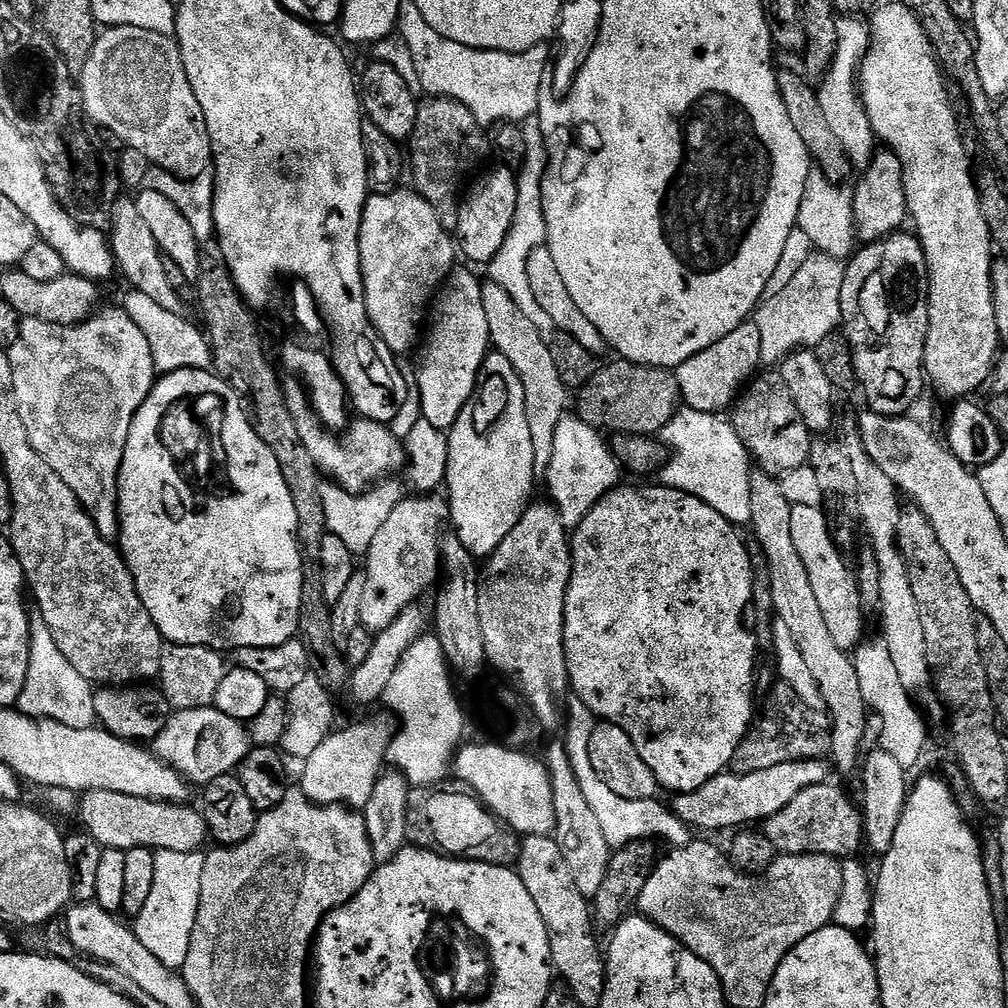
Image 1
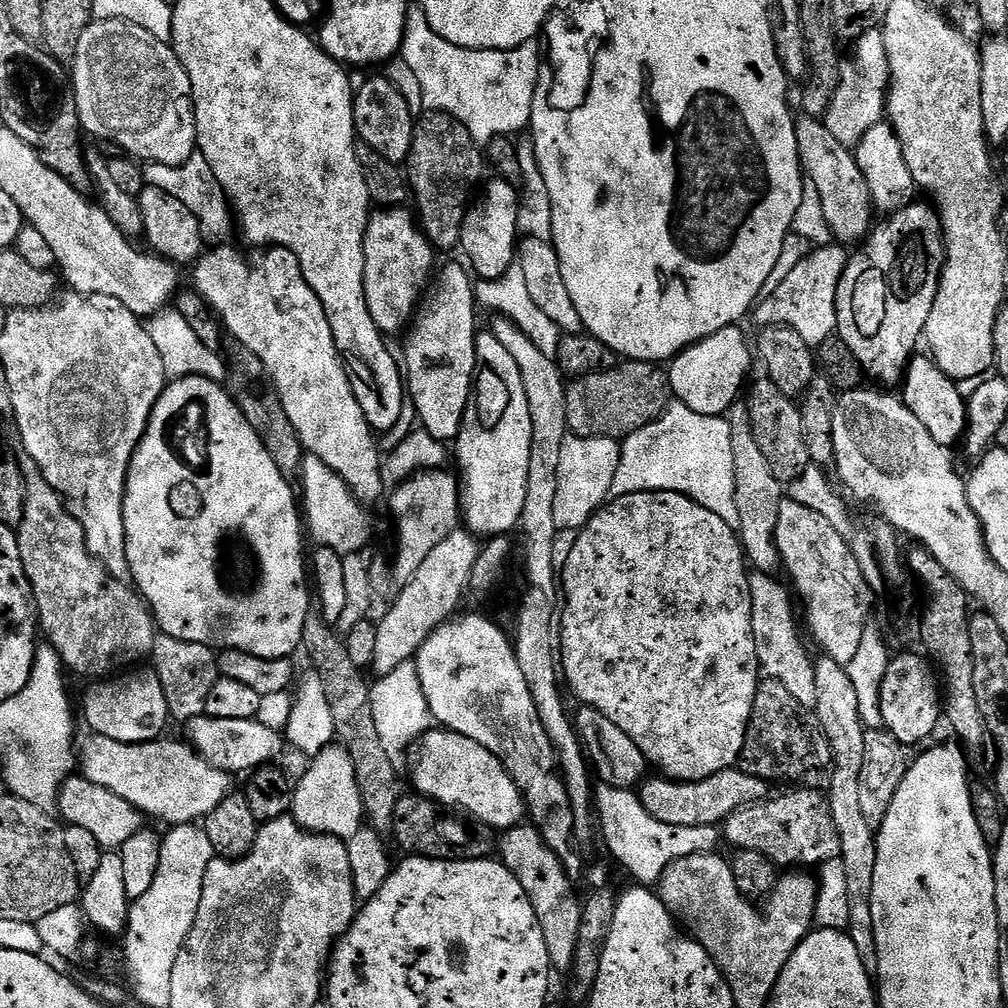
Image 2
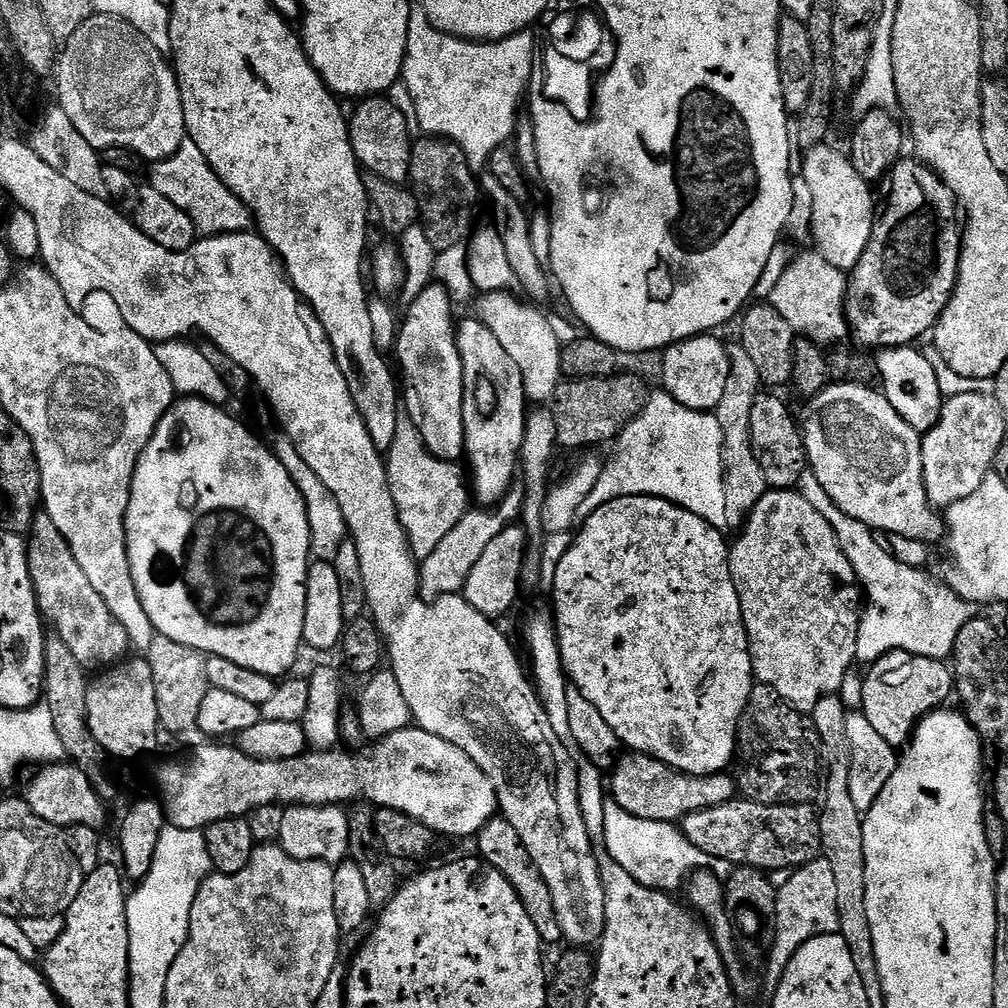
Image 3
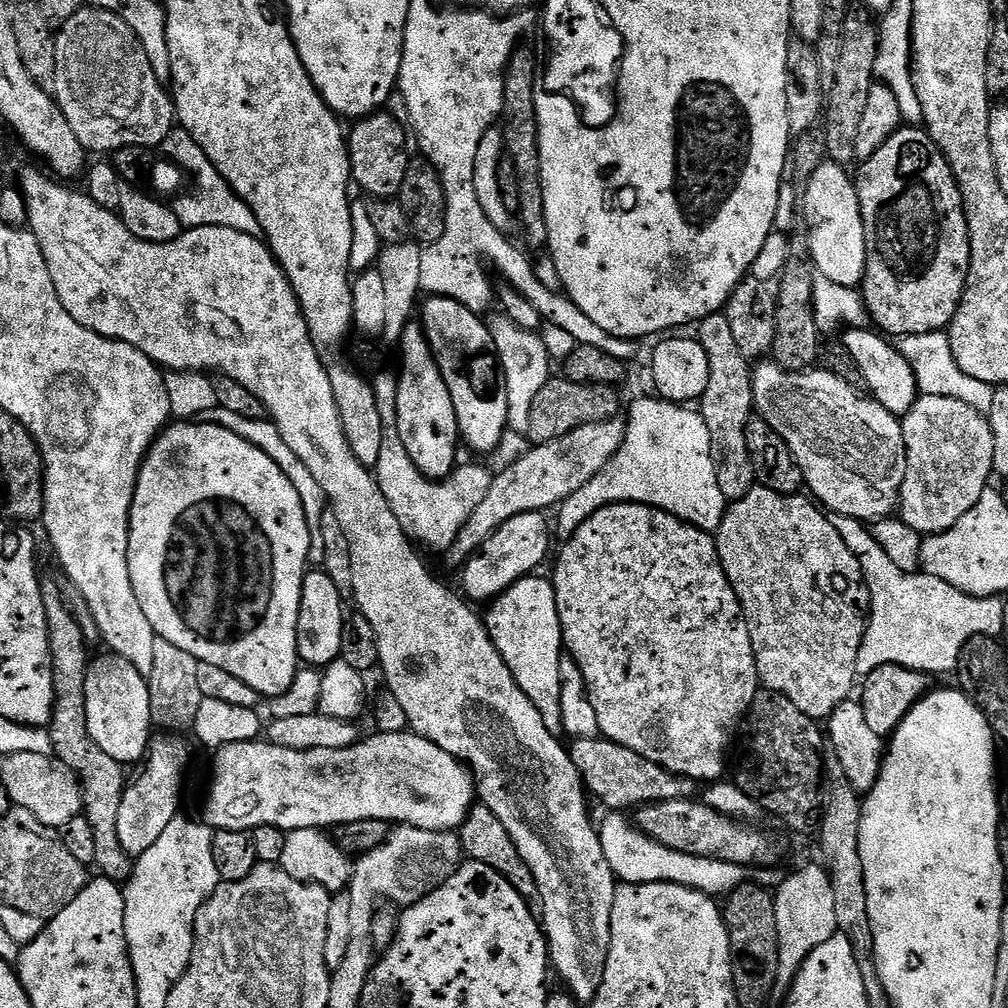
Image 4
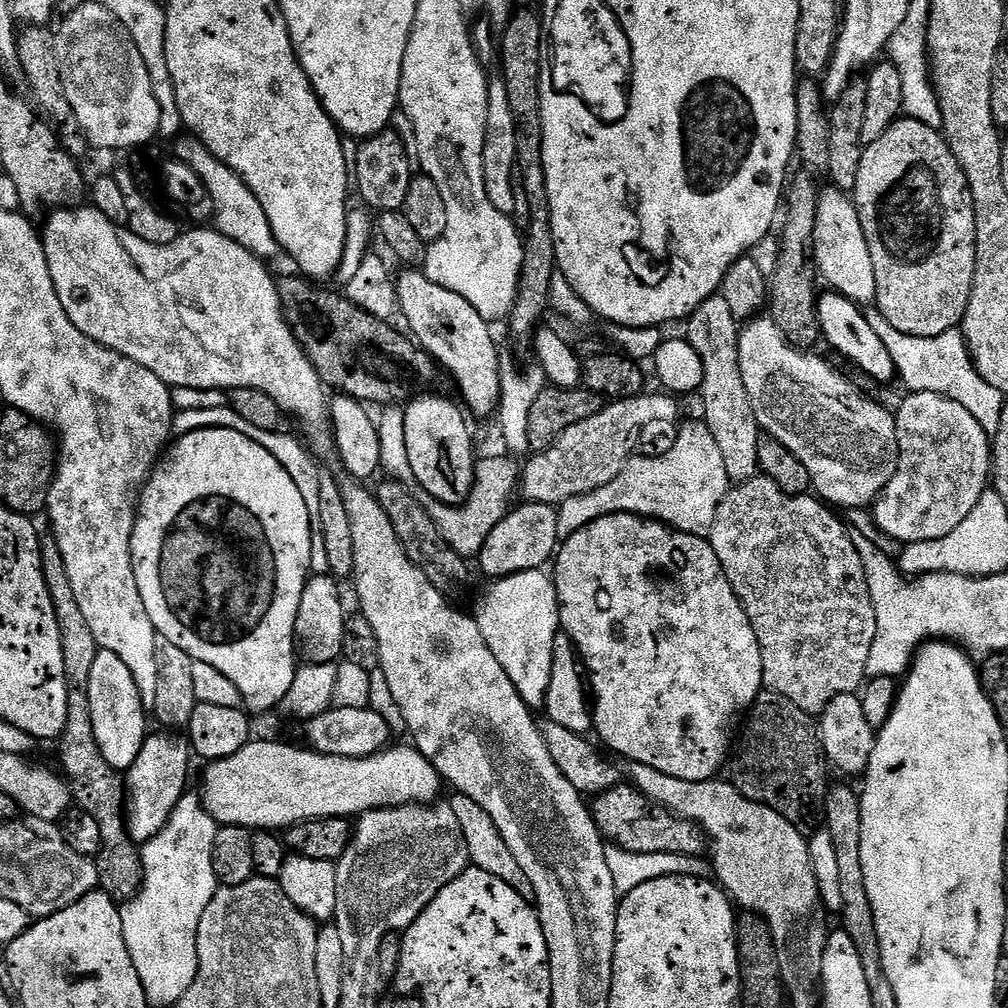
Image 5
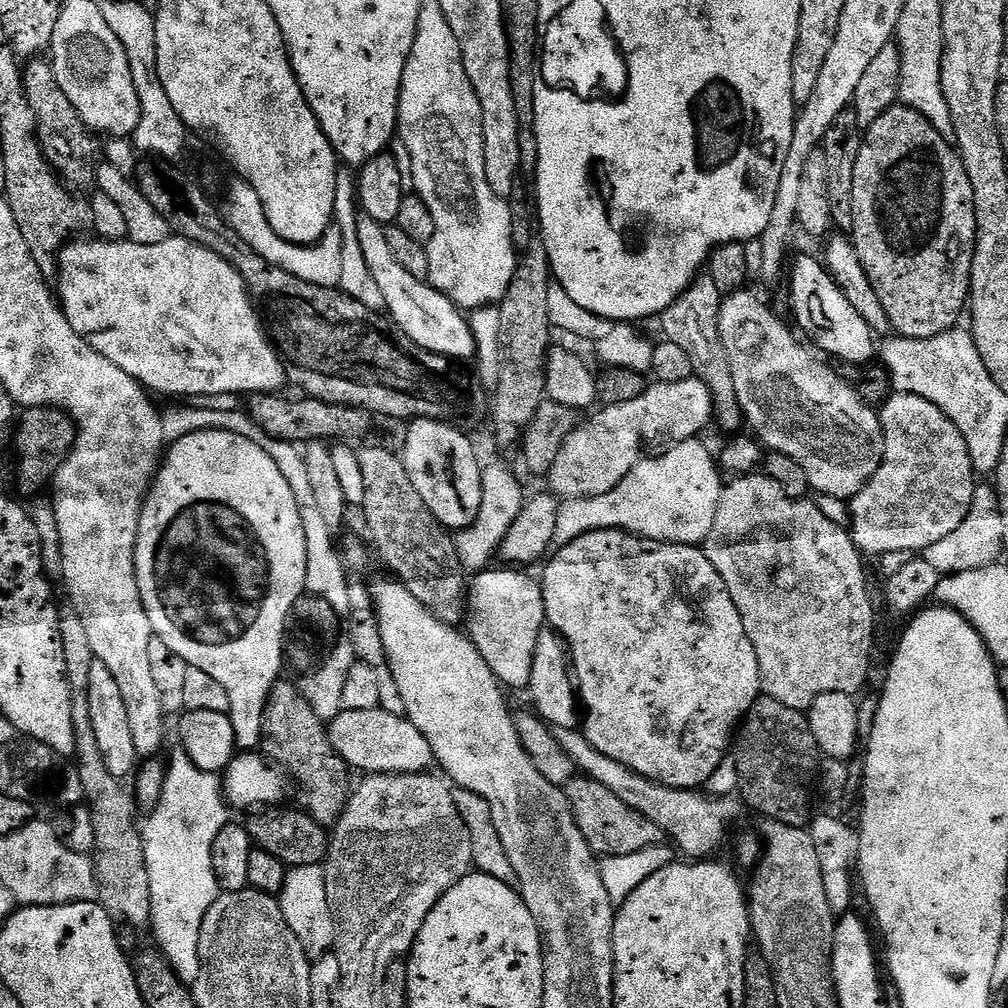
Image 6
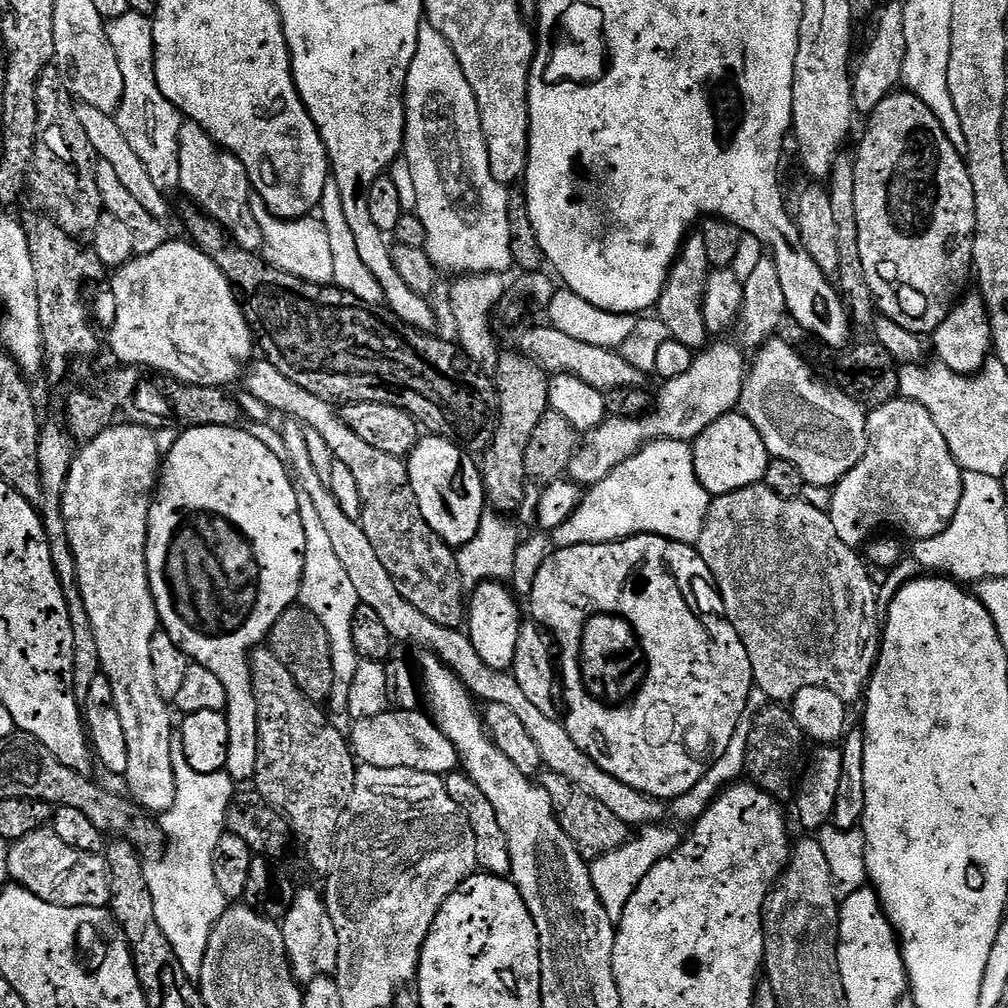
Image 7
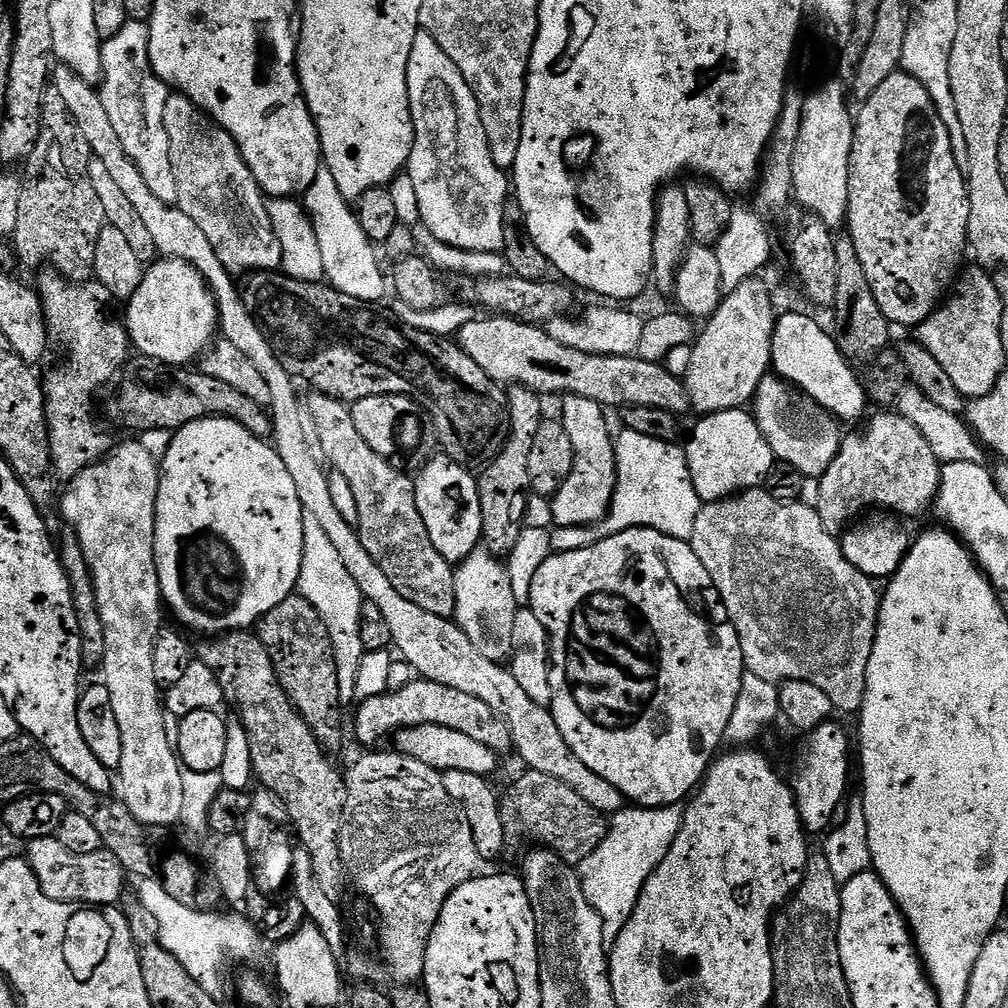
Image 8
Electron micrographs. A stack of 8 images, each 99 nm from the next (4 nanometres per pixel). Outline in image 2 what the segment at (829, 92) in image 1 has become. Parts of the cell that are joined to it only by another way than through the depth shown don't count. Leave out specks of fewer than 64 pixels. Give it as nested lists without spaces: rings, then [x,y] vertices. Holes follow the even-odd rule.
[[[871,28],[855,41],[853,48],[856,49],[852,52],[852,61],[843,65],[834,98],[822,118],[826,130],[830,130],[830,134],[834,134],[838,142],[842,142],[842,146],[851,149],[855,149],[862,134],[866,134],[870,126],[885,119],[888,100],[888,59],[883,31],[880,28]]]

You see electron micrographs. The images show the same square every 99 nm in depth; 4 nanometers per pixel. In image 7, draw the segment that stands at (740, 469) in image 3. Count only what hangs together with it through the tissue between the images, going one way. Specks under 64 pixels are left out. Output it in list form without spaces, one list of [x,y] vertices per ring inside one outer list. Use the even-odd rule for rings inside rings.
[[[689,235],[671,270],[668,271],[668,281],[654,309],[655,315],[668,327],[669,337],[693,350],[703,349],[710,340],[704,317],[704,295],[708,285],[708,273],[711,271],[713,266],[710,258],[706,258],[706,242],[703,235]]]

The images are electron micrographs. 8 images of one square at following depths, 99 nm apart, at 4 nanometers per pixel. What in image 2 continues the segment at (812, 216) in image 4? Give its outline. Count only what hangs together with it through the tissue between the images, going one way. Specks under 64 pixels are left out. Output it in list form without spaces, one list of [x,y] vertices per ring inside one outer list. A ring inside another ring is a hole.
[[[801,115],[796,120],[796,141],[800,167],[804,169],[806,179],[814,182],[818,190],[822,214],[826,216],[833,237],[840,242],[863,241],[873,227],[874,209],[872,195],[866,186],[866,178],[862,178],[862,170],[858,170],[853,149],[842,146],[842,142],[826,130],[823,119],[815,116]]]

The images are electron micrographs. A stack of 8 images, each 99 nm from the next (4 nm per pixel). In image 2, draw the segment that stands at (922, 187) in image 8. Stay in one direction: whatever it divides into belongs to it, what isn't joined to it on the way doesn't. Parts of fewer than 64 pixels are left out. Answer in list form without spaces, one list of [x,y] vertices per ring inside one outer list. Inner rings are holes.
[[[919,202],[907,204],[902,210],[885,215],[881,220],[884,221],[881,224],[879,221],[869,231],[863,243],[857,247],[861,248],[856,253],[853,251],[848,257],[848,265],[838,282],[838,290],[836,291],[836,332],[842,338],[842,342],[846,342],[846,346],[850,346],[850,351],[854,354],[854,358],[858,358],[863,375],[867,379],[869,376],[870,379],[877,380],[880,384],[885,384],[885,386],[880,385],[885,389],[892,390],[895,384],[897,387],[901,383],[906,367],[917,351],[916,343],[921,343],[926,318],[930,318],[930,310],[934,306],[934,298],[940,285],[940,269],[944,267],[944,229],[940,227],[940,216],[937,214],[935,207],[928,202],[925,202],[925,204],[919,204]]]

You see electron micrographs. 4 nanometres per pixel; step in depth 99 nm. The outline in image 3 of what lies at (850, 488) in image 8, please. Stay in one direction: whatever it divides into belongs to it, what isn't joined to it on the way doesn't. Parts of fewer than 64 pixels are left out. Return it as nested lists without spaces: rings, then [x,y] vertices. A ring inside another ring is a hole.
[[[966,393],[949,396],[943,401],[940,416],[934,427],[923,433],[920,445],[922,446],[922,470],[924,471],[924,489],[932,507],[945,510],[952,504],[969,498],[978,490],[989,472],[993,471],[996,455],[1004,444],[1006,426],[1002,422],[1002,410],[998,407],[995,396],[984,393]]]

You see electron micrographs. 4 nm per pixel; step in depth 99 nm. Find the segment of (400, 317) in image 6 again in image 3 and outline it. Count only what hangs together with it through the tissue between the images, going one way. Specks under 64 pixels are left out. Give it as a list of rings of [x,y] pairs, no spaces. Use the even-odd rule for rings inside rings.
[[[461,319],[456,345],[464,367],[464,451],[474,481],[474,500],[480,506],[495,506],[513,487],[512,475],[518,472],[526,419],[524,383],[510,354],[481,320]]]

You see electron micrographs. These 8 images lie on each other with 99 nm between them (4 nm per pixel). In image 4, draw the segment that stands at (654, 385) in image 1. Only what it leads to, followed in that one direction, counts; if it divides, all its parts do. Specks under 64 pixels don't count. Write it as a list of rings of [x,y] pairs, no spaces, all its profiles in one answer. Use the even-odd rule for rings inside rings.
[[[563,378],[549,379],[548,384],[542,386],[542,390],[538,390],[538,398],[534,398],[534,406],[530,406],[527,439],[532,439],[533,445],[545,444],[555,440],[557,436],[565,436],[582,426],[613,419],[620,408],[620,400],[616,394],[618,394],[616,388],[597,384],[579,384]]]

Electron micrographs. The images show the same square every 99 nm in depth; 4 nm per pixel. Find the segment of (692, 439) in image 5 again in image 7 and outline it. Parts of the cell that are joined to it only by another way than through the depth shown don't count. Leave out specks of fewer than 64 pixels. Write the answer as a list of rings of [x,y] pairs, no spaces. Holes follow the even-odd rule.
[[[653,440],[639,448],[633,456],[626,458],[602,482],[591,485],[580,499],[574,514],[550,534],[538,534],[521,541],[518,553],[515,554],[514,574],[511,578],[513,591],[524,598],[531,597],[533,582],[538,576],[548,556],[556,548],[569,548],[576,545],[609,544],[612,541],[625,540],[627,536],[647,534],[650,536],[664,536],[668,540],[679,540],[682,544],[695,545],[702,534],[704,519],[708,513],[710,495],[696,477],[693,456],[693,445],[682,440]]]

